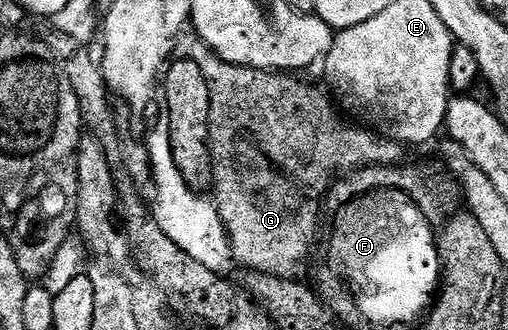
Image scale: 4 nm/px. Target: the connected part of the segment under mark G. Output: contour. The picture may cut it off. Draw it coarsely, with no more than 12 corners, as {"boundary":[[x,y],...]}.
{"boundary":[[182,53],[209,84],[213,201],[230,253],[290,275],[335,173],[404,147],[326,89]]}

